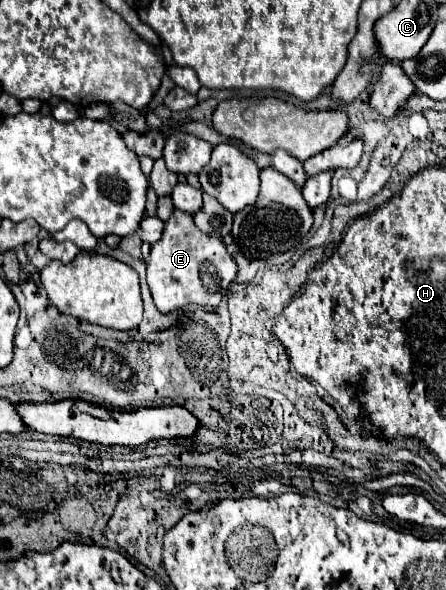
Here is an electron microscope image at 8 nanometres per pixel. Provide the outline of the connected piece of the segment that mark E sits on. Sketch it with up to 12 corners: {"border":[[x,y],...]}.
{"border":[[173,209],[151,245],[157,309],[215,309],[237,265]]}

